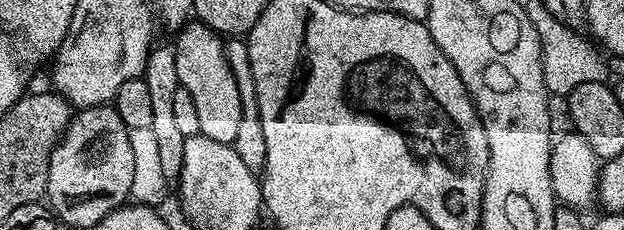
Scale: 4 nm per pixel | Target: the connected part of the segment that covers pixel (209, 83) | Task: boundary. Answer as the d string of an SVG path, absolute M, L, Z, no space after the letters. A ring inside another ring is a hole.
M198 20L184 25L178 34L179 39L173 42L177 80L180 87L193 96L193 104L197 104L197 117L201 123L199 132L220 144L232 145L237 140L237 132L241 132L243 105L233 68L229 68L224 39Z

